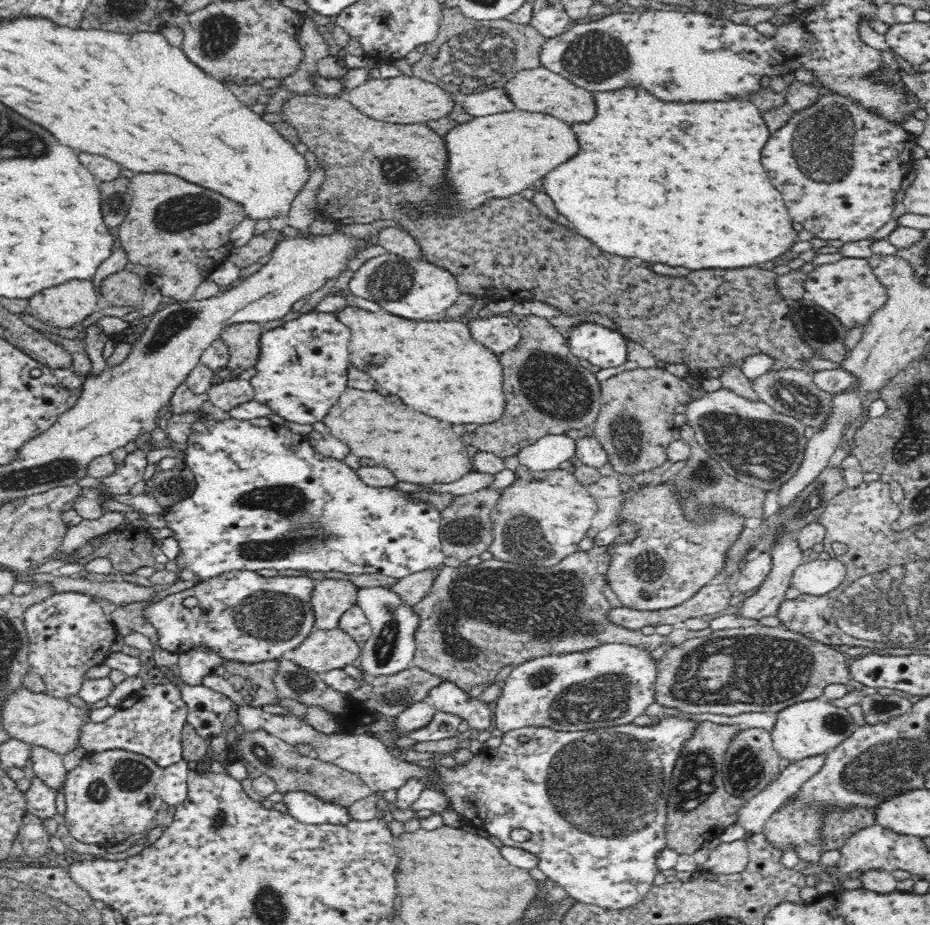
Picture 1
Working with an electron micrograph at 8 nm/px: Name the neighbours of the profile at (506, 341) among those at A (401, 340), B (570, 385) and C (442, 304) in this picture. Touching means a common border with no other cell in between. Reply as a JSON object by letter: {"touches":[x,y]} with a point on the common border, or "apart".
{"A":{"touches":[479,343]},"B":{"touches":[517,342]},"C":"apart"}

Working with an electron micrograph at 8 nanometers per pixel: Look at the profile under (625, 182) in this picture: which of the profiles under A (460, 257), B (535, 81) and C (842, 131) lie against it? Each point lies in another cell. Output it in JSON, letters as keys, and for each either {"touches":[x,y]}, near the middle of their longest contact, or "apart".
{"A":{"touches":[606,251]},"B":{"touches":[595,112]},"C":{"touches":[771,182]}}

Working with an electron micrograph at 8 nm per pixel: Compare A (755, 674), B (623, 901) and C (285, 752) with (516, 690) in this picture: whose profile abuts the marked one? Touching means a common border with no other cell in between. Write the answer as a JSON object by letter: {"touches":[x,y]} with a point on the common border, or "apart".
{"A":{"touches":[654,681]},"B":{"touches":[568,731]},"C":"apart"}

